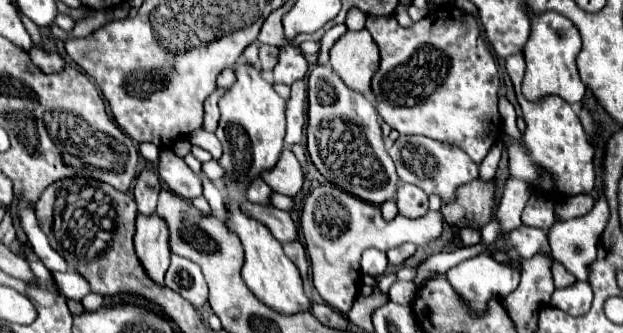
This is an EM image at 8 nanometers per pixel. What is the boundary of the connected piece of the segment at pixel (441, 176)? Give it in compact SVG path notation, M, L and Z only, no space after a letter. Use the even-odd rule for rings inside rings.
M399 136L389 148L389 156L397 166L397 174L403 182L419 186L425 194L439 194L441 200L453 200L455 190L479 176L479 166L461 150L451 144L427 138L427 136Z

